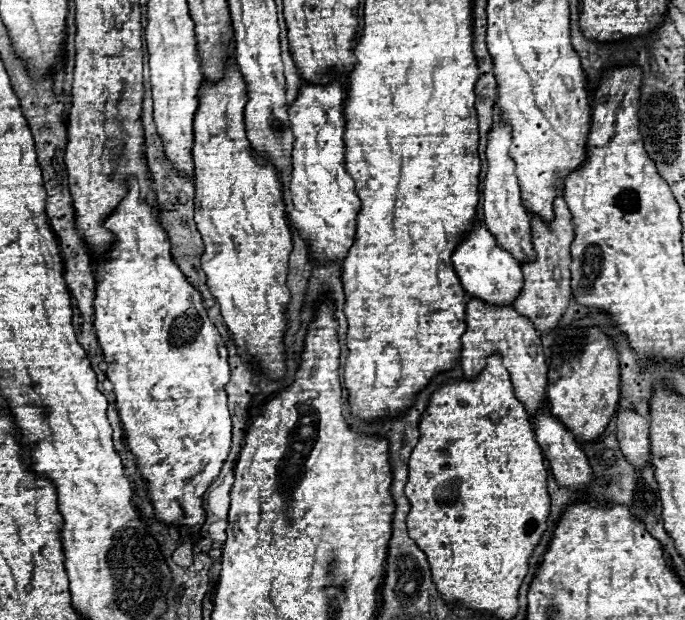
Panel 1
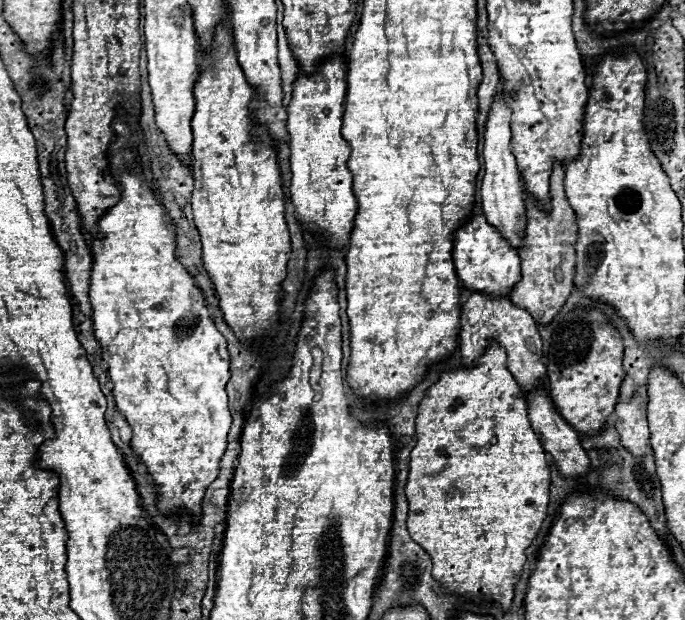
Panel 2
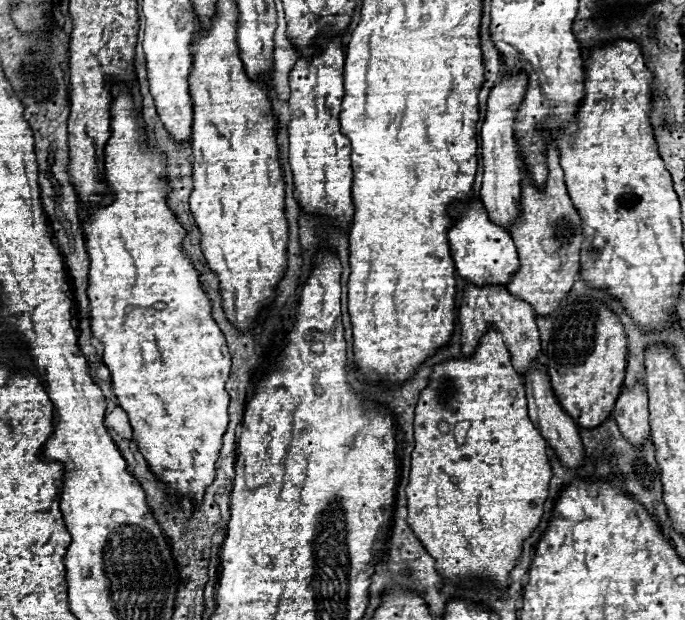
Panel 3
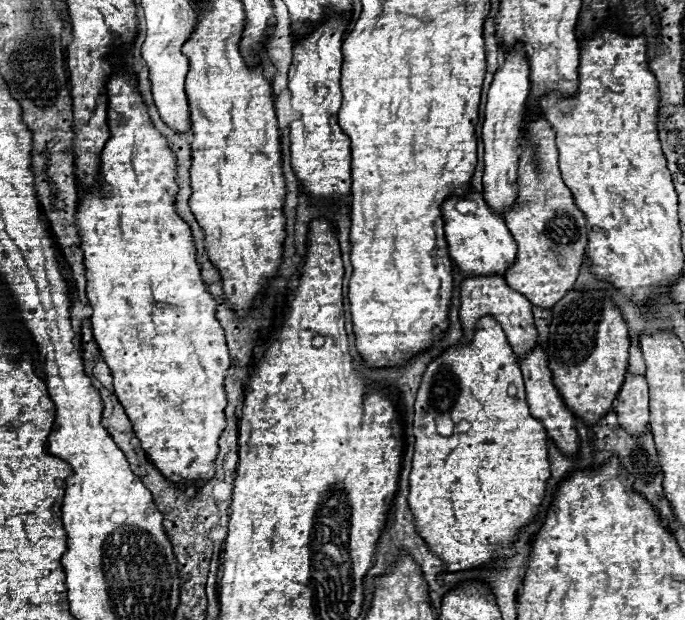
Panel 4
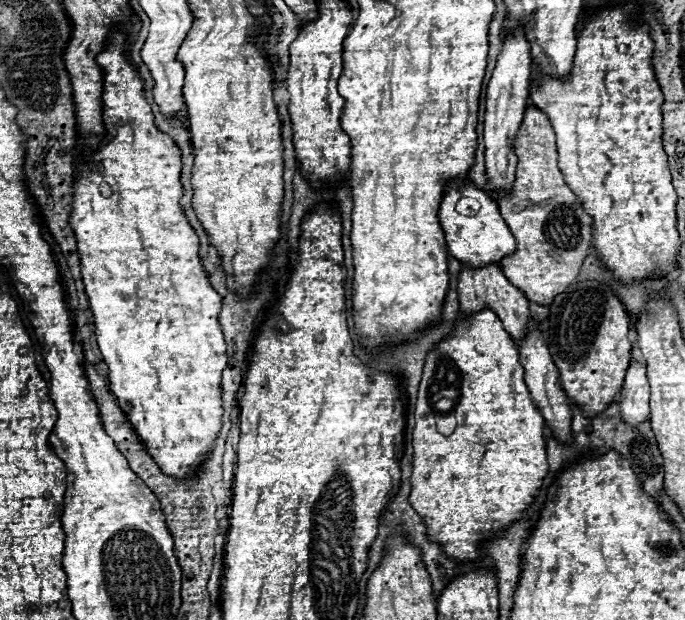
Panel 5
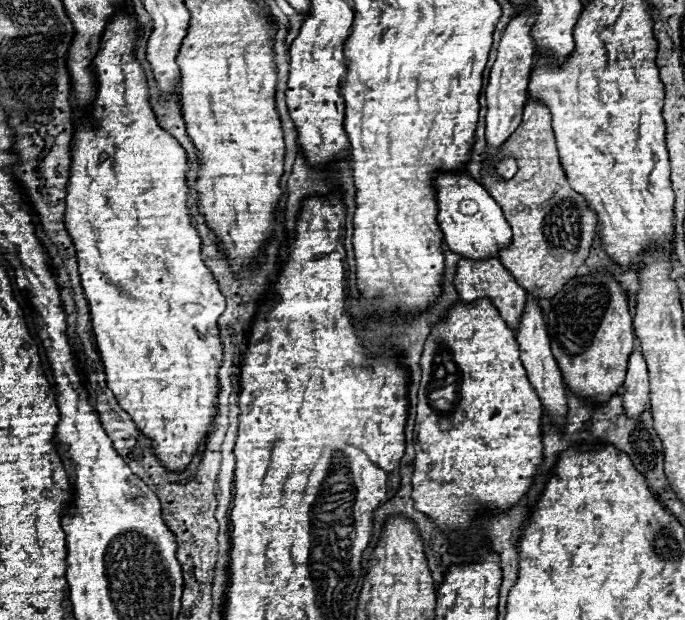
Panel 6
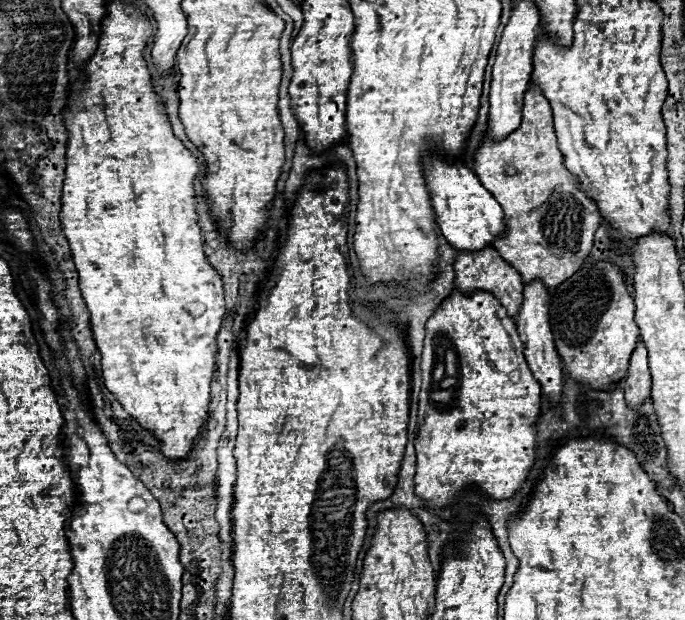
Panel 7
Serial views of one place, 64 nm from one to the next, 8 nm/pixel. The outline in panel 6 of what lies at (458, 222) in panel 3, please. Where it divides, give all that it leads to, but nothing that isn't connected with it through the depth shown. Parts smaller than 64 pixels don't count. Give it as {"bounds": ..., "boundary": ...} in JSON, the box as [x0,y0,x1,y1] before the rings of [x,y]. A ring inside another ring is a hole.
{"bounds":[436,172,512,258],"boundary":[[[466,172],[456,174],[438,174],[436,176],[436,190],[438,190],[438,224],[444,232],[444,240],[450,250],[460,254],[462,258],[490,258],[490,254],[498,256],[500,250],[510,246],[512,242],[512,230],[502,216],[500,206],[494,202],[494,198],[488,194],[488,190],[472,180]],[[462,200],[476,200],[480,210],[472,216],[464,216],[458,212],[458,206]]]}

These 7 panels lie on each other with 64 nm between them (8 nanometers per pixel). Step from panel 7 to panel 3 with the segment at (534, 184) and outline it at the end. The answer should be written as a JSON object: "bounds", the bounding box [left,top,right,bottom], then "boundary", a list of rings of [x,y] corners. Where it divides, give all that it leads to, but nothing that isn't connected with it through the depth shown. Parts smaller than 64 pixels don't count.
{"bounds":[506,146,584,316],"boundary":[[[554,146],[548,148],[548,170],[550,174],[544,192],[536,190],[530,184],[528,176],[522,182],[522,216],[512,228],[512,238],[520,256],[520,270],[506,286],[516,298],[530,302],[538,316],[552,314],[570,292],[578,276],[578,258],[584,240],[582,222],[568,198],[564,186],[564,172],[560,168],[558,152]]]}

